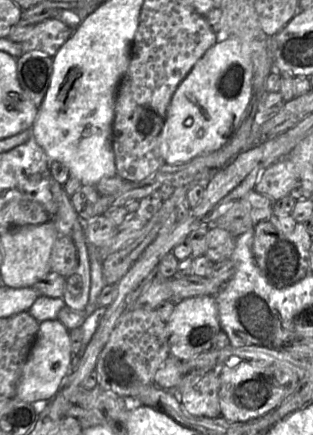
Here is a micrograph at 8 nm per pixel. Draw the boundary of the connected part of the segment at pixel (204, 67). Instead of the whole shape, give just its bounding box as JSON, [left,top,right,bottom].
[160,37,252,165]

